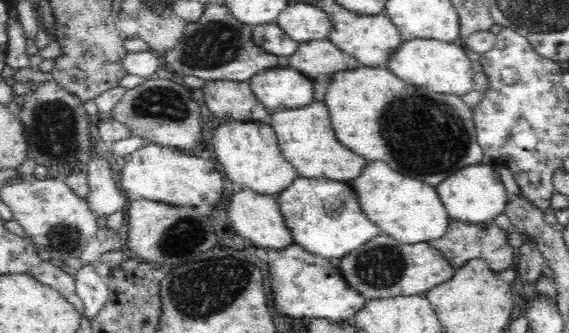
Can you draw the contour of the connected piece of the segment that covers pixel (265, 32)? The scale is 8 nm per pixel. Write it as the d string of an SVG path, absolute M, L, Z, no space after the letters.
M276 22L255 25L251 35L253 43L275 56L291 56L300 45L289 38Z

